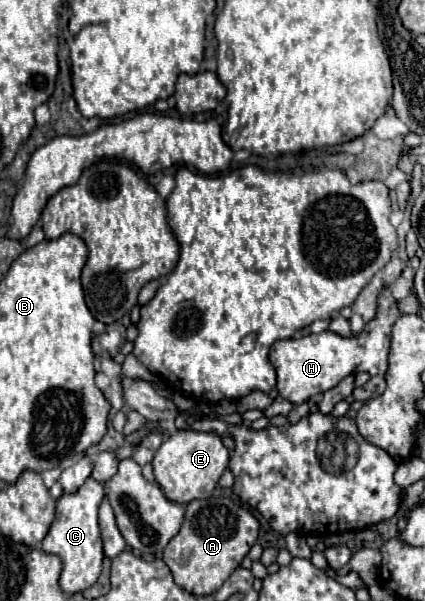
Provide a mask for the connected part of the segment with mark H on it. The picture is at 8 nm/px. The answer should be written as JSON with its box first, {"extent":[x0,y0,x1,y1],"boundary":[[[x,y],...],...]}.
{"extent":[270,289,400,405],"boundary":[[[384,289],[378,299],[378,313],[374,321],[370,321],[364,331],[356,337],[340,337],[332,331],[312,333],[300,339],[284,339],[276,341],[270,349],[270,361],[276,367],[276,388],[278,393],[294,403],[300,405],[310,397],[324,393],[336,387],[344,377],[350,373],[366,371],[370,376],[384,376],[388,369],[388,347],[390,347],[390,329],[400,317],[396,301],[390,295],[390,289]]]}

